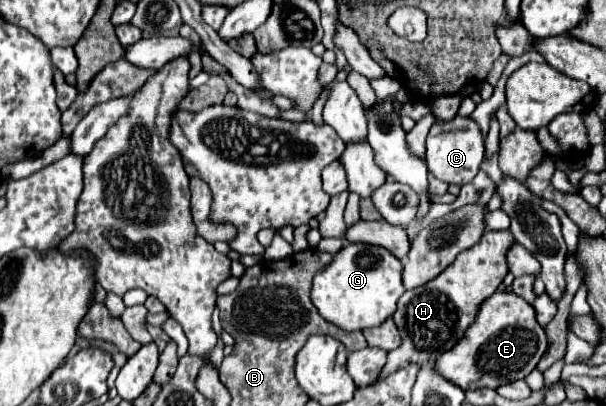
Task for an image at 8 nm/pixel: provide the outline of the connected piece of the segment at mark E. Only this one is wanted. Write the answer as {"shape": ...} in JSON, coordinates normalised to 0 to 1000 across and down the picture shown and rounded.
{"shape":[[[818,719],[792,749],[785,793],[772,803],[766,833],[719,887],[719,911],[762,961],[822,956],[868,931],[904,857],[898,808],[884,788],[878,749],[848,719]]]}

